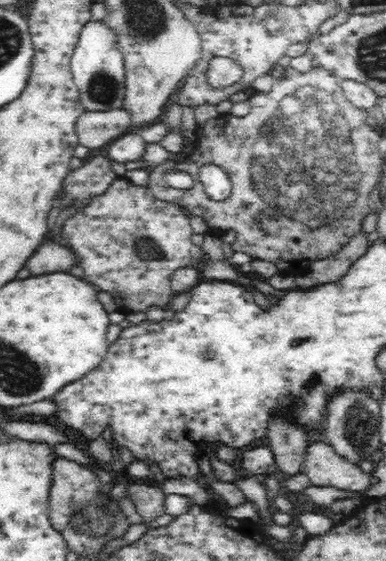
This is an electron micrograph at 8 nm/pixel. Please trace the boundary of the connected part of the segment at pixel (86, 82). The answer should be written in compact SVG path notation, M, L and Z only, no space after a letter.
M90 21L83 27L78 46L71 57L71 74L86 111L121 109L125 94L122 54L115 44L114 34L101 21Z

